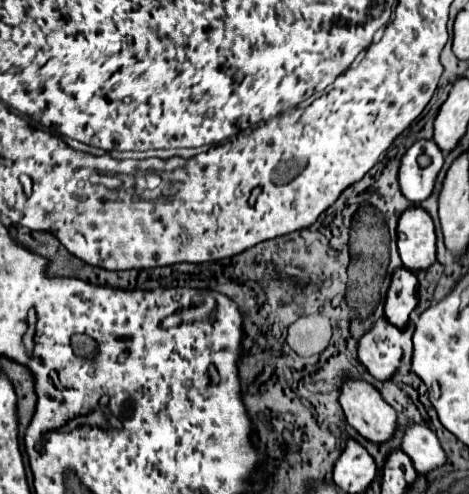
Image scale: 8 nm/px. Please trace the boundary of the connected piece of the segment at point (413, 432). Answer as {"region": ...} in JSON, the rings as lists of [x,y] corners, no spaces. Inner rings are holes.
{"region":[[[408,424],[402,436],[402,450],[410,456],[414,462],[414,468],[424,474],[432,468],[444,464],[446,454],[436,438],[436,434],[422,424]]]}

